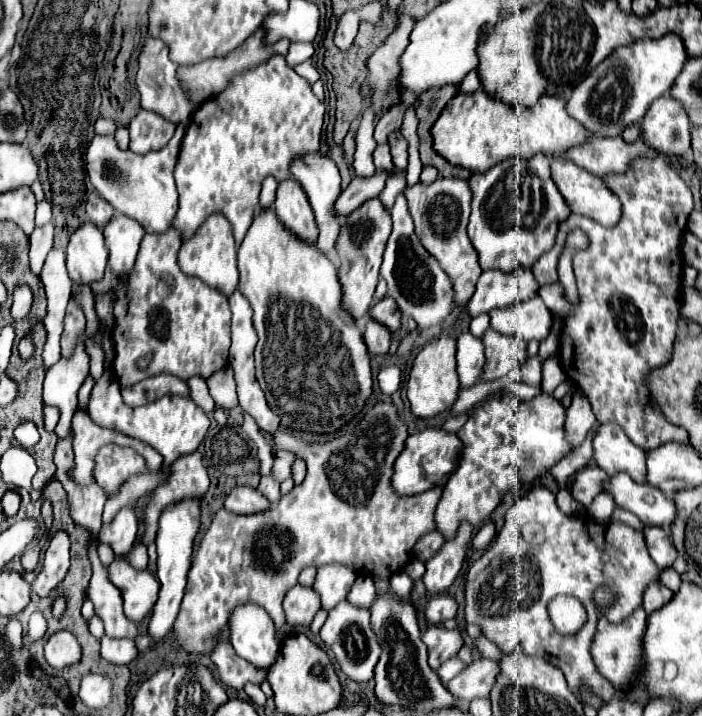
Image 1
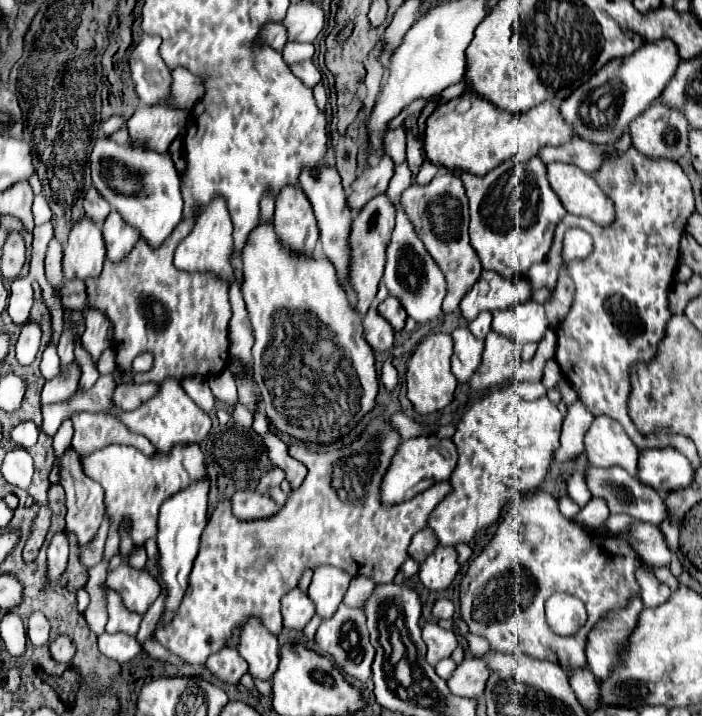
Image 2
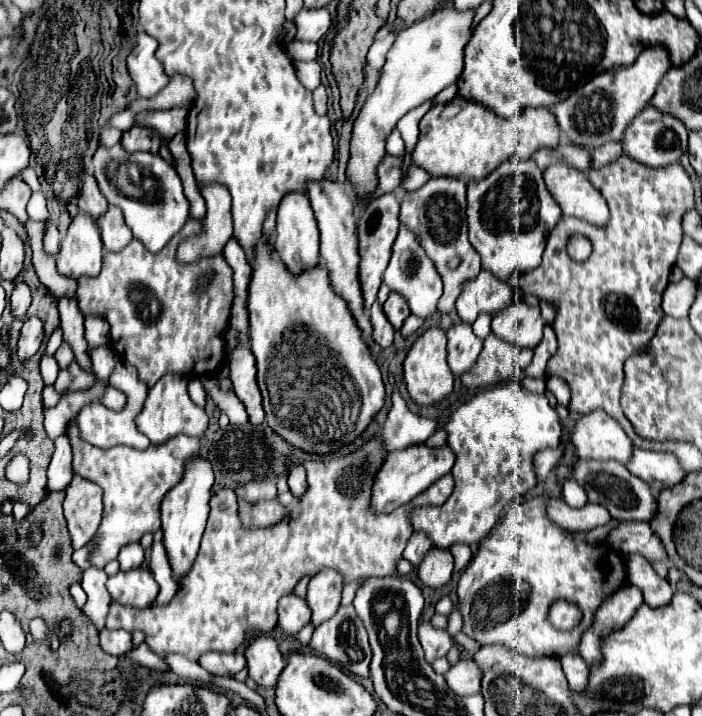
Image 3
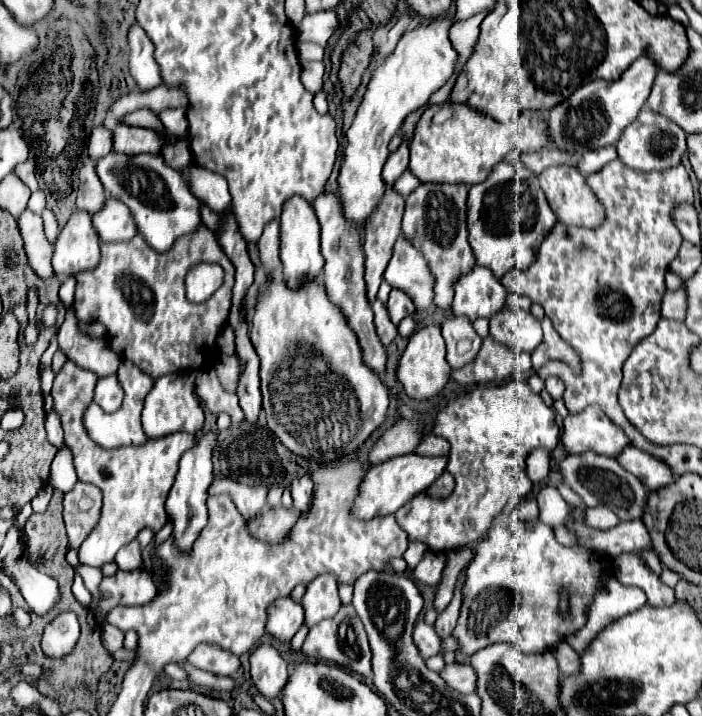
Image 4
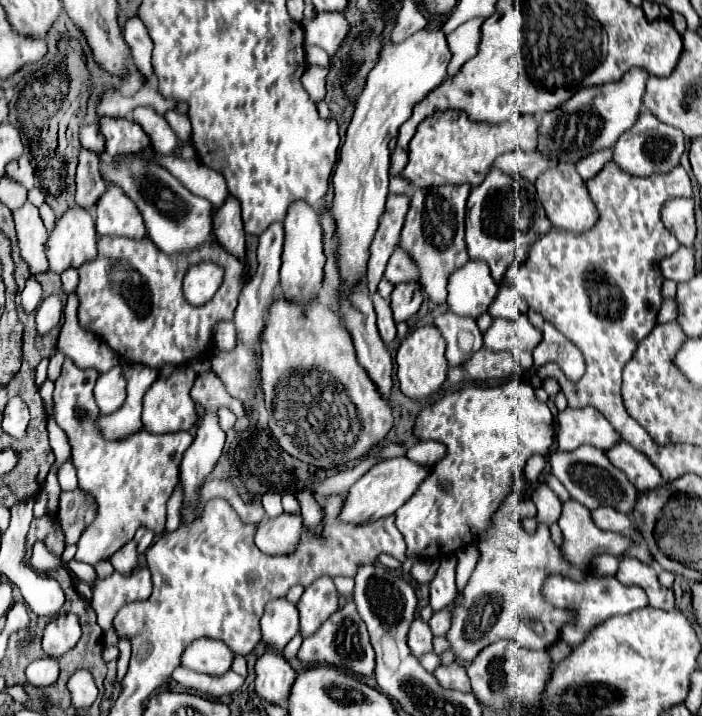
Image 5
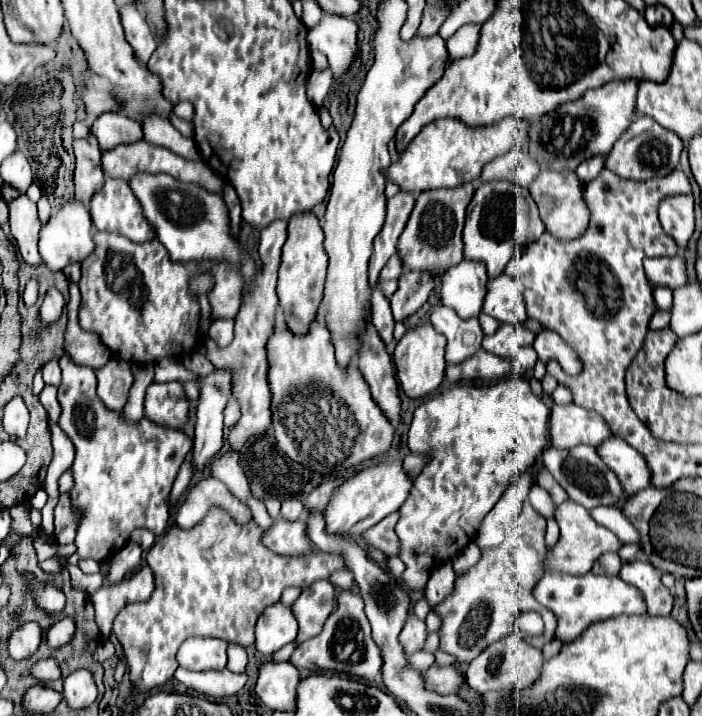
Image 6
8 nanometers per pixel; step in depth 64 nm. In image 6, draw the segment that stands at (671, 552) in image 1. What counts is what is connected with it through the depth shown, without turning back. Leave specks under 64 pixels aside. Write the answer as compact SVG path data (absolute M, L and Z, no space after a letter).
M566 500L556 508L556 522L560 526L560 540L548 552L546 570L564 570L566 574L586 574L590 572L590 566L598 556L606 552L618 552L622 546L616 534L612 534L610 530L594 522L594 518L590 516L590 510L586 510L584 506L572 500Z

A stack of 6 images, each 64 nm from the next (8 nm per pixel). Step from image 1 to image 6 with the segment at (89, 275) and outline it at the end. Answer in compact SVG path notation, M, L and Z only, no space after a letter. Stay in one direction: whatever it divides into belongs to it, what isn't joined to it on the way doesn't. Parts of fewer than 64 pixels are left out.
M68 202L58 212L52 214L48 224L42 226L38 248L40 248L40 254L46 262L46 266L52 272L58 272L58 270L64 270L68 264L82 262L84 258L88 258L92 254L92 250L94 250L94 238L92 236L94 236L92 234L92 218L90 218L88 208L80 202Z

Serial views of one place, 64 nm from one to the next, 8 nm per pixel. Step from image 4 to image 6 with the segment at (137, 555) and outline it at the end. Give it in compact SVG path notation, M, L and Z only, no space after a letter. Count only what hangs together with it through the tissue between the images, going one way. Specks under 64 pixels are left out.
M128 542L120 552L114 554L114 558L110 560L110 582L118 582L124 578L126 572L136 570L142 562L142 548L136 542Z

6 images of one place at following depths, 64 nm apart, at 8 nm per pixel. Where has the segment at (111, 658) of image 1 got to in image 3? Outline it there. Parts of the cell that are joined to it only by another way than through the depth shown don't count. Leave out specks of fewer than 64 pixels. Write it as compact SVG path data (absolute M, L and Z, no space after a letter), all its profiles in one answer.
M102 630L100 632L100 648L106 654L112 654L116 658L126 656L134 644L132 644L132 634L126 630Z

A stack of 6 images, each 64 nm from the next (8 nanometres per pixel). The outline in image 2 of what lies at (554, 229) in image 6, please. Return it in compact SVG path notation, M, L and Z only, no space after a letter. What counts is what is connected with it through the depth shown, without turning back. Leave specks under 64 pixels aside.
M552 162L548 164L548 180L570 214L590 218L600 226L608 226L614 222L614 202L604 194L598 182L578 166Z

